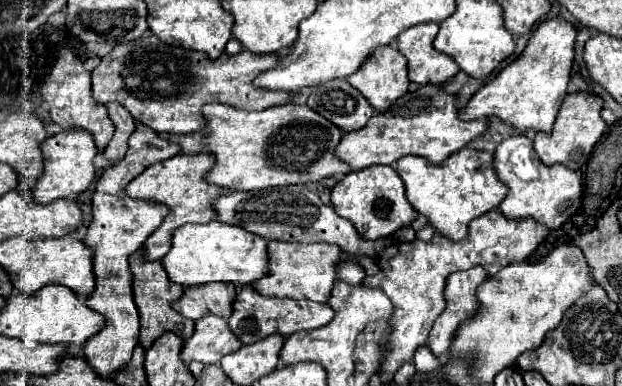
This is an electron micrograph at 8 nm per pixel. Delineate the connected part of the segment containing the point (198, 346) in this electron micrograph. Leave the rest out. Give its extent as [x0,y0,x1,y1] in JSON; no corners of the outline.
[182,314,242,364]

